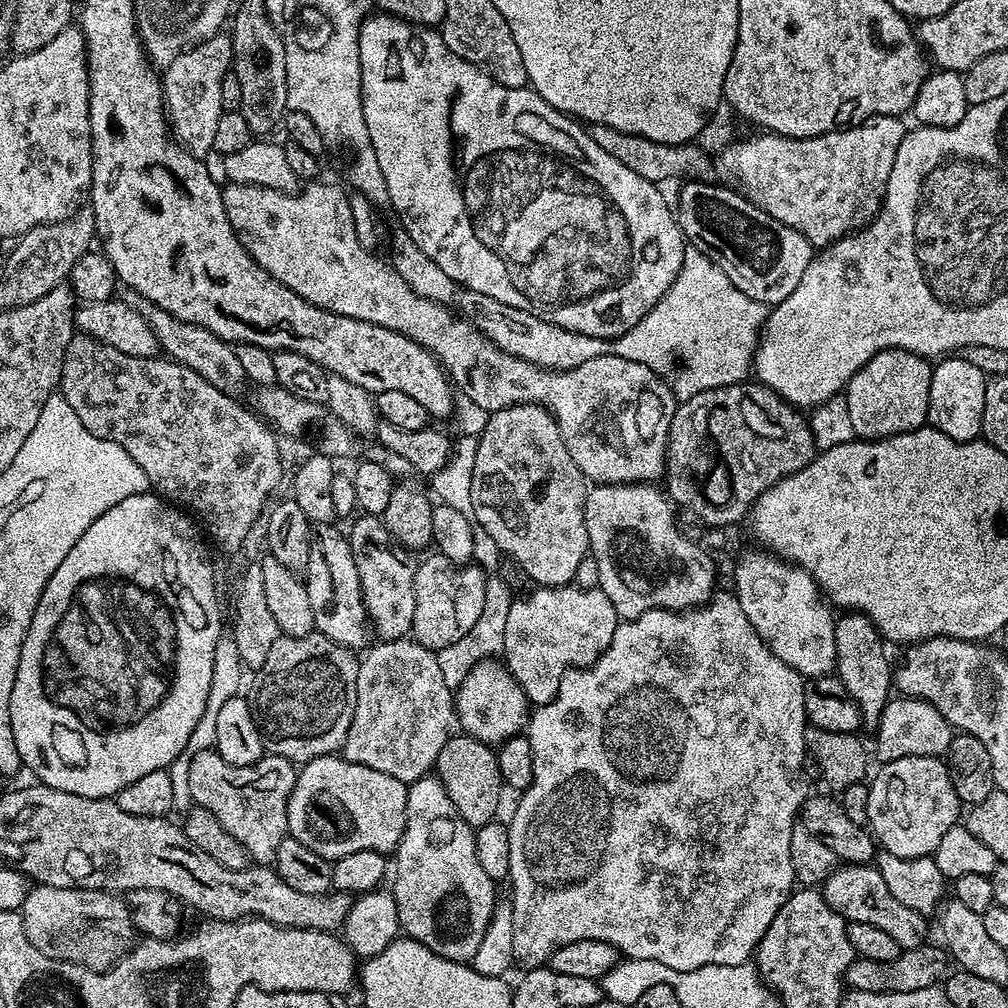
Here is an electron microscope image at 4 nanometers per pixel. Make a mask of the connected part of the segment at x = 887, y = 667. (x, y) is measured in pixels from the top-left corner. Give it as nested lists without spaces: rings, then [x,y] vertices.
[[[840,614],[835,617],[835,622],[835,675],[840,677],[842,686],[846,686],[850,698],[858,706],[863,727],[874,730],[894,692],[894,664],[888,661],[889,649],[875,626],[865,617],[859,614]]]

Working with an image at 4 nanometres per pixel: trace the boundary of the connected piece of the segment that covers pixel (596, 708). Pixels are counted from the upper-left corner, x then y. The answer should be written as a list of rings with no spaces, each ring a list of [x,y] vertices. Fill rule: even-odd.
[[[717,591],[707,604],[699,608],[689,608],[682,612],[671,612],[665,608],[651,608],[637,620],[625,620],[617,623],[614,638],[610,638],[610,646],[601,654],[593,664],[587,668],[571,668],[560,683],[560,689],[549,704],[541,704],[531,713],[526,727],[526,739],[532,751],[532,781],[530,786],[523,789],[520,801],[516,804],[516,813],[508,824],[508,837],[510,838],[510,870],[508,880],[512,884],[510,903],[513,908],[514,946],[513,954],[517,965],[524,964],[525,969],[539,968],[547,965],[552,955],[562,946],[570,946],[574,942],[583,940],[597,940],[614,946],[616,951],[630,960],[653,960],[662,962],[662,966],[670,966],[670,970],[689,972],[698,970],[702,966],[738,966],[749,963],[753,959],[760,940],[770,930],[770,922],[774,922],[774,914],[788,900],[797,883],[794,868],[790,862],[790,846],[792,831],[798,825],[800,807],[804,805],[806,791],[804,792],[804,760],[806,749],[804,746],[804,729],[806,717],[804,714],[804,685],[805,677],[796,673],[793,668],[786,666],[782,658],[774,655],[769,648],[758,638],[754,626],[750,626],[750,618],[742,614],[742,606],[736,601],[731,591]]]

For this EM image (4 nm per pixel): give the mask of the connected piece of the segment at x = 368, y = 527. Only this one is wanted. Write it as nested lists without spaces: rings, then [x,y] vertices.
[[[360,514],[351,521],[351,524],[352,532],[350,531],[348,536],[348,545],[352,547],[354,562],[358,566],[358,578],[364,595],[364,611],[371,627],[381,641],[407,637],[412,630],[416,606],[414,560],[411,560],[408,557],[411,555],[408,554],[395,556],[392,553],[399,553],[401,546],[392,537],[390,530],[386,530],[381,517]]]

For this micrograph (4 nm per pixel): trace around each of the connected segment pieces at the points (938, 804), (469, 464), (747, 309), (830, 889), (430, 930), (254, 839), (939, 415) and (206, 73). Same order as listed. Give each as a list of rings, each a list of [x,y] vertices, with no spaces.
[[[911,756],[910,758],[898,758],[889,764],[880,764],[878,770],[880,773],[876,777],[873,775],[868,784],[867,827],[872,828],[877,842],[881,844],[879,847],[898,858],[932,856],[938,842],[942,842],[942,834],[946,834],[946,830],[953,828],[962,816],[962,805],[954,790],[954,782],[950,782],[947,763],[938,756]]]
[[[464,434],[458,440],[457,438],[451,445],[451,455],[443,468],[431,475],[431,491],[441,503],[453,507],[454,510],[460,511],[461,515],[472,525],[474,530],[474,554],[473,561],[488,573],[485,584],[484,606],[480,617],[478,617],[470,632],[465,634],[462,639],[455,642],[450,647],[440,649],[436,652],[438,665],[441,669],[446,686],[456,690],[463,682],[465,676],[482,661],[487,661],[496,655],[499,655],[505,646],[505,634],[507,615],[510,614],[510,606],[514,599],[514,594],[510,592],[509,586],[498,574],[492,574],[499,570],[502,553],[500,548],[494,542],[494,539],[482,526],[476,523],[476,513],[472,505],[470,487],[472,486],[472,472],[474,461],[476,459],[476,450],[478,436],[473,434]]]
[[[403,230],[392,236],[390,263],[406,280],[414,292],[422,298],[433,300],[445,308],[455,310],[463,319],[469,320],[481,336],[497,344],[511,356],[537,364],[553,372],[569,372],[590,358],[607,356],[630,358],[630,362],[642,362],[661,378],[670,379],[670,392],[677,401],[688,400],[707,388],[721,388],[727,384],[738,384],[749,375],[754,364],[756,346],[767,320],[769,309],[762,302],[742,294],[722,270],[706,254],[697,248],[684,249],[684,265],[666,294],[632,328],[615,336],[613,340],[594,338],[542,322],[526,310],[494,302],[494,298],[480,296],[451,280]]]
[[[850,863],[837,866],[823,880],[822,891],[826,902],[839,916],[849,922],[867,922],[869,926],[879,926],[885,934],[894,938],[894,942],[898,942],[901,950],[920,947],[929,939],[929,921],[926,917],[910,910],[910,906],[902,906],[902,902],[890,894],[886,881],[874,866]]]
[[[427,774],[408,784],[408,818],[400,845],[394,853],[394,876],[396,885],[390,888],[397,902],[397,916],[403,935],[417,940],[442,958],[471,962],[482,943],[483,935],[491,924],[498,903],[497,881],[486,874],[476,849],[476,833],[458,814],[454,802],[446,794],[440,777]]]
[[[215,750],[191,755],[192,761],[189,764],[191,803],[197,808],[210,810],[210,814],[214,814],[214,818],[218,818],[218,822],[222,822],[222,826],[226,826],[226,830],[230,830],[230,834],[234,834],[234,838],[238,838],[238,842],[242,842],[249,857],[257,865],[271,865],[276,859],[278,846],[288,835],[288,803],[290,802],[290,794],[296,785],[297,765],[293,764],[291,760],[271,754],[265,755],[264,759],[248,768],[234,766],[230,762],[226,762],[226,758],[219,756]]]
[[[958,354],[941,359],[933,367],[930,378],[927,423],[955,440],[977,439],[984,431],[982,414],[986,410],[988,382],[989,377],[982,370],[978,370],[978,366],[966,362]]]
[[[217,34],[209,40],[182,53],[169,68],[163,69],[162,87],[164,107],[168,114],[172,135],[192,155],[203,158],[214,146],[214,134],[218,118],[225,112],[222,106],[222,78],[233,67],[232,38],[228,34]]]

